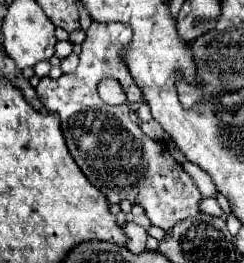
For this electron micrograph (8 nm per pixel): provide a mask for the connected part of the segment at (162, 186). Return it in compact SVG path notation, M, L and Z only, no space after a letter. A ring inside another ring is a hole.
M94 21L86 31L86 41L82 43L78 69L74 73L62 75L60 79L40 79L36 93L46 111L60 115L70 155L74 157L82 173L88 177L88 181L96 189L100 189L110 203L120 203L128 199L130 203L142 205L152 225L170 231L178 221L184 221L200 213L202 195L196 183L184 171L184 167L170 157L164 143L148 139L146 135L142 137L140 125L130 119L128 105L110 107L100 99L96 91L102 79L112 77L120 81L128 101L142 99L140 87L134 83L132 75L128 73L128 67L120 59L120 49L126 47L130 37L132 29L126 23ZM92 123L104 123L104 129L96 131Z

